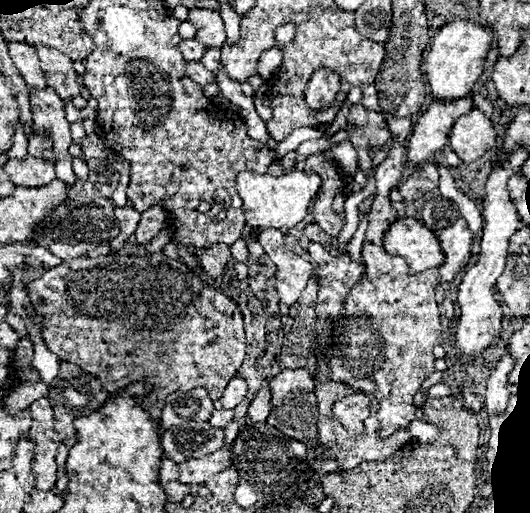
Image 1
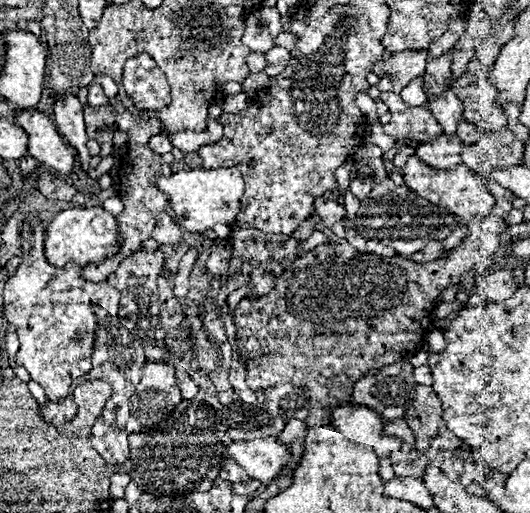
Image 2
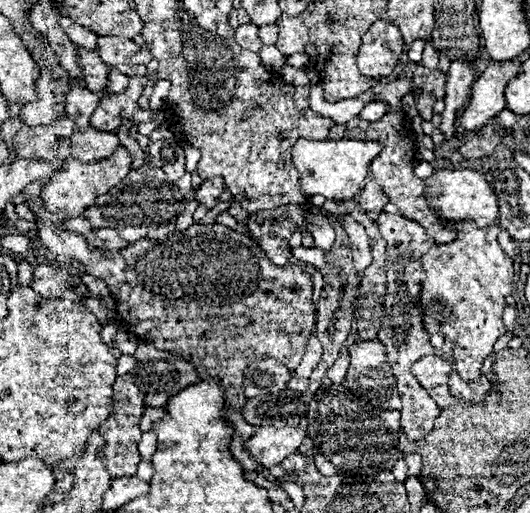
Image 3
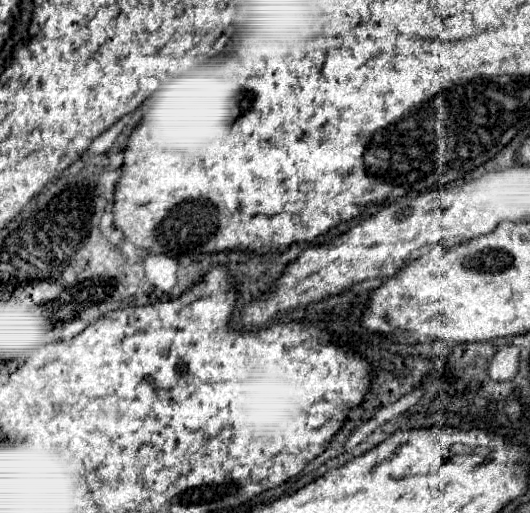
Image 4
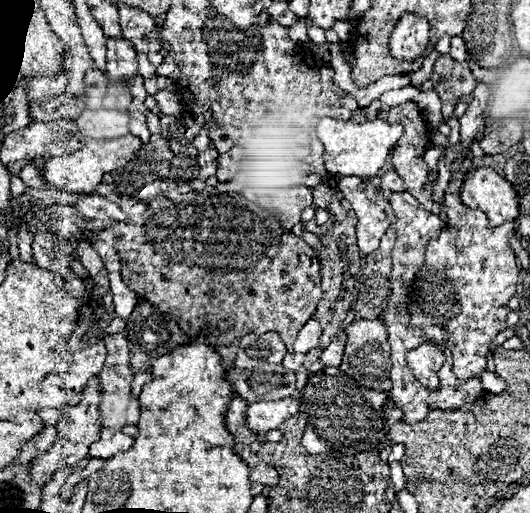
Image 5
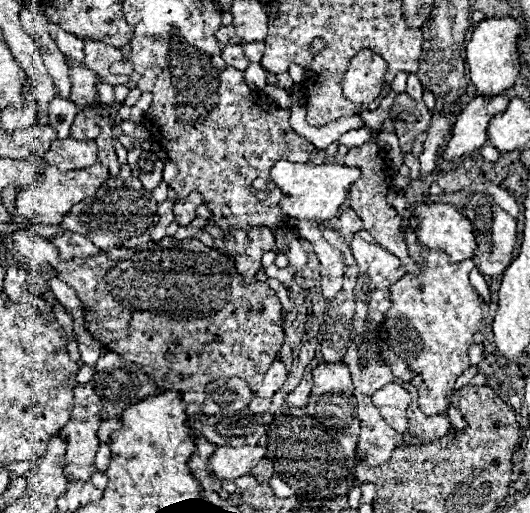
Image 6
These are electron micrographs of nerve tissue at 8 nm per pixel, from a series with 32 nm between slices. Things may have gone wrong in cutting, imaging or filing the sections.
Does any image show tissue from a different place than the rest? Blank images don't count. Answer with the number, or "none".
4

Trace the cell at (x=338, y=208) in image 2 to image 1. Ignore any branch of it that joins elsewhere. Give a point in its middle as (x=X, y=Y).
(x=153, y=222)

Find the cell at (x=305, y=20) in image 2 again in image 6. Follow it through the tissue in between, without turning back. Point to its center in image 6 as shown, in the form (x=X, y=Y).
(x=222, y=135)

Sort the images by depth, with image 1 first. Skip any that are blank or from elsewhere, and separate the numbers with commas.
1, 5, 6, 3, 2

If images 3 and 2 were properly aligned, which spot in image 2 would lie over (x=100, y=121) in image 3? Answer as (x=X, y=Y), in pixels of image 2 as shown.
(x=430, y=133)

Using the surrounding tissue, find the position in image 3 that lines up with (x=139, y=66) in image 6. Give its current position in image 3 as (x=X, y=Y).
(x=154, y=56)

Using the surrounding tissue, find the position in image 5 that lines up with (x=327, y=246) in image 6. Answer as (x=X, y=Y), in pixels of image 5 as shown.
(x=366, y=203)

